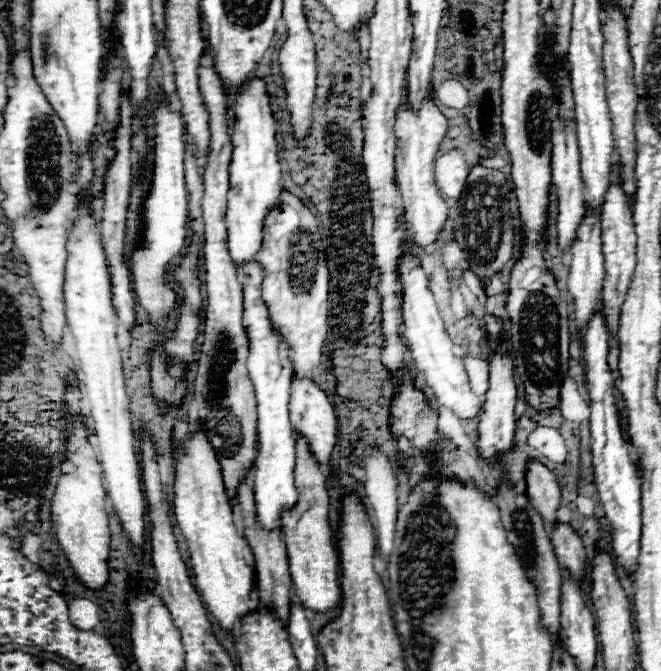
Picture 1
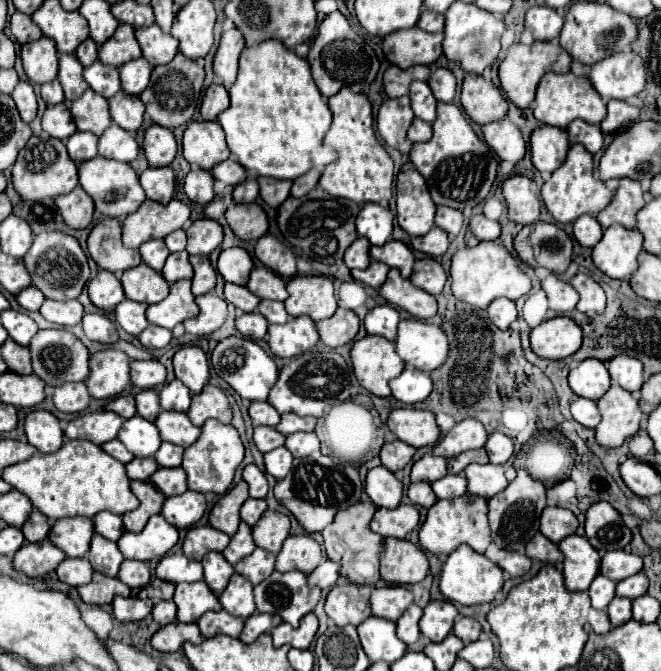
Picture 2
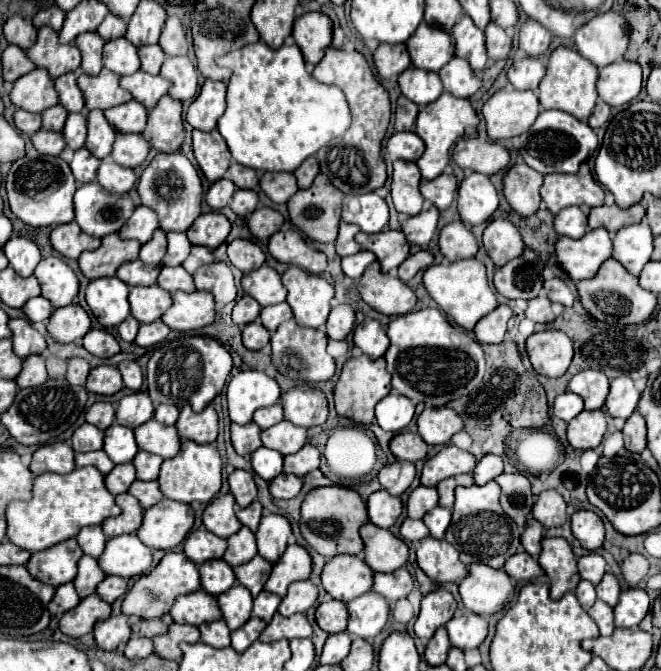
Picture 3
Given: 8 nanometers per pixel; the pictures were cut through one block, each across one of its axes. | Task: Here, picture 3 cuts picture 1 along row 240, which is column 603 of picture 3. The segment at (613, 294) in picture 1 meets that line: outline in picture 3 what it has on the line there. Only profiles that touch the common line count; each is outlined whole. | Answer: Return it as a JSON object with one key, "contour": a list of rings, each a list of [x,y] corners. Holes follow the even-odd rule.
{"contour":[[[596,600],[594,606],[588,610],[588,614],[598,624],[600,636],[608,636],[614,632],[614,628],[616,628],[614,626],[614,614],[612,614],[612,608],[608,604],[604,604],[602,600]]]}

